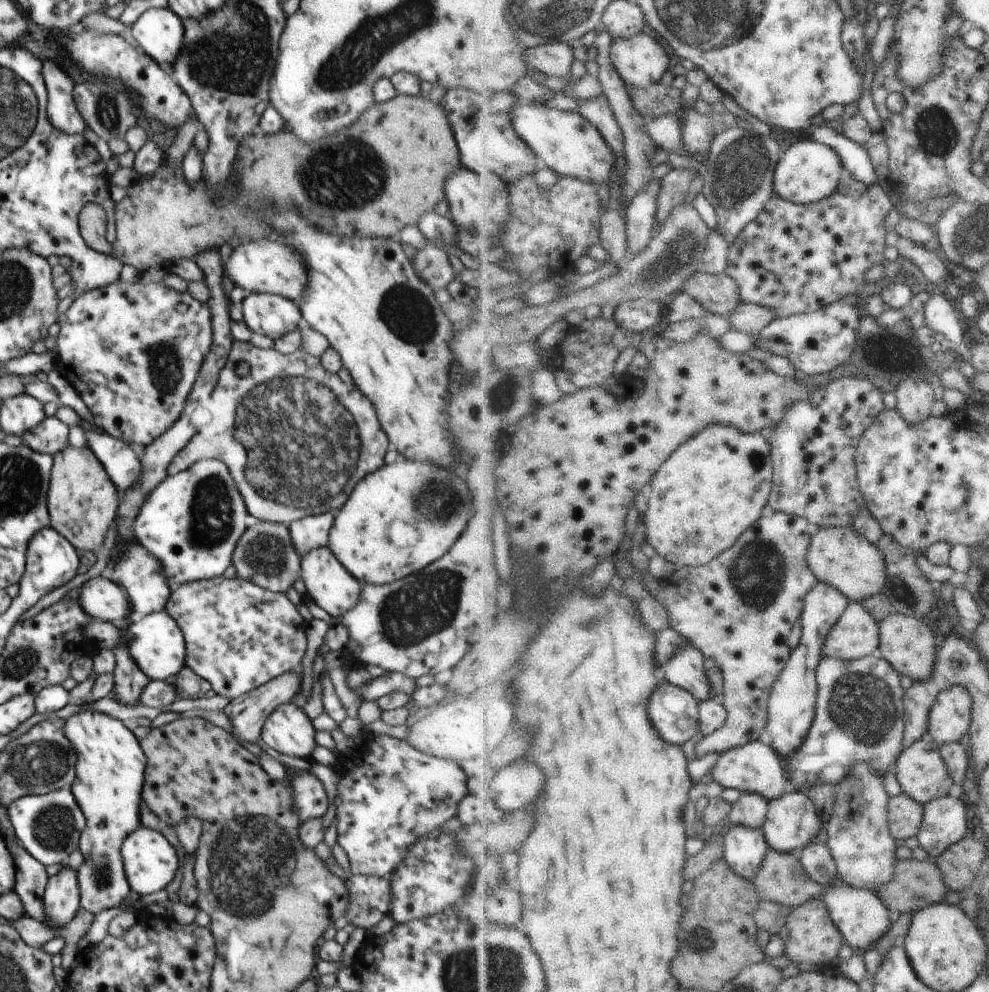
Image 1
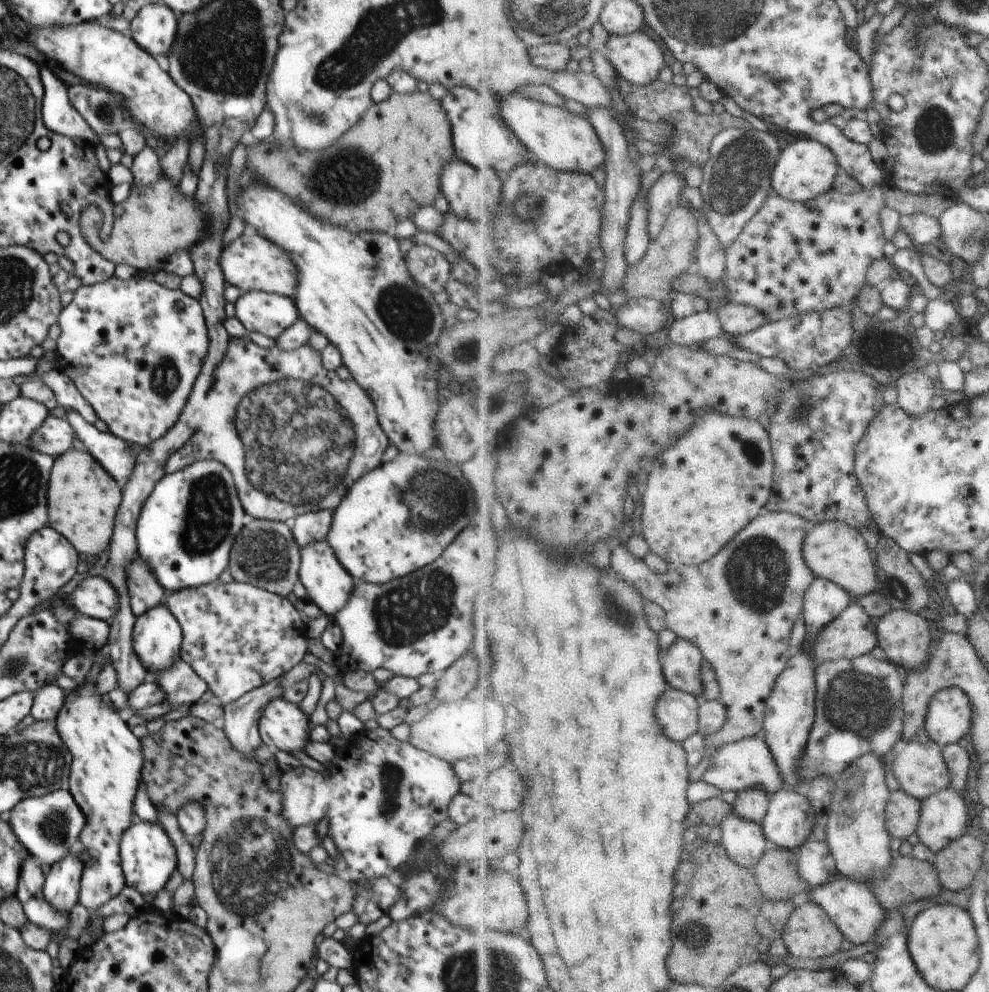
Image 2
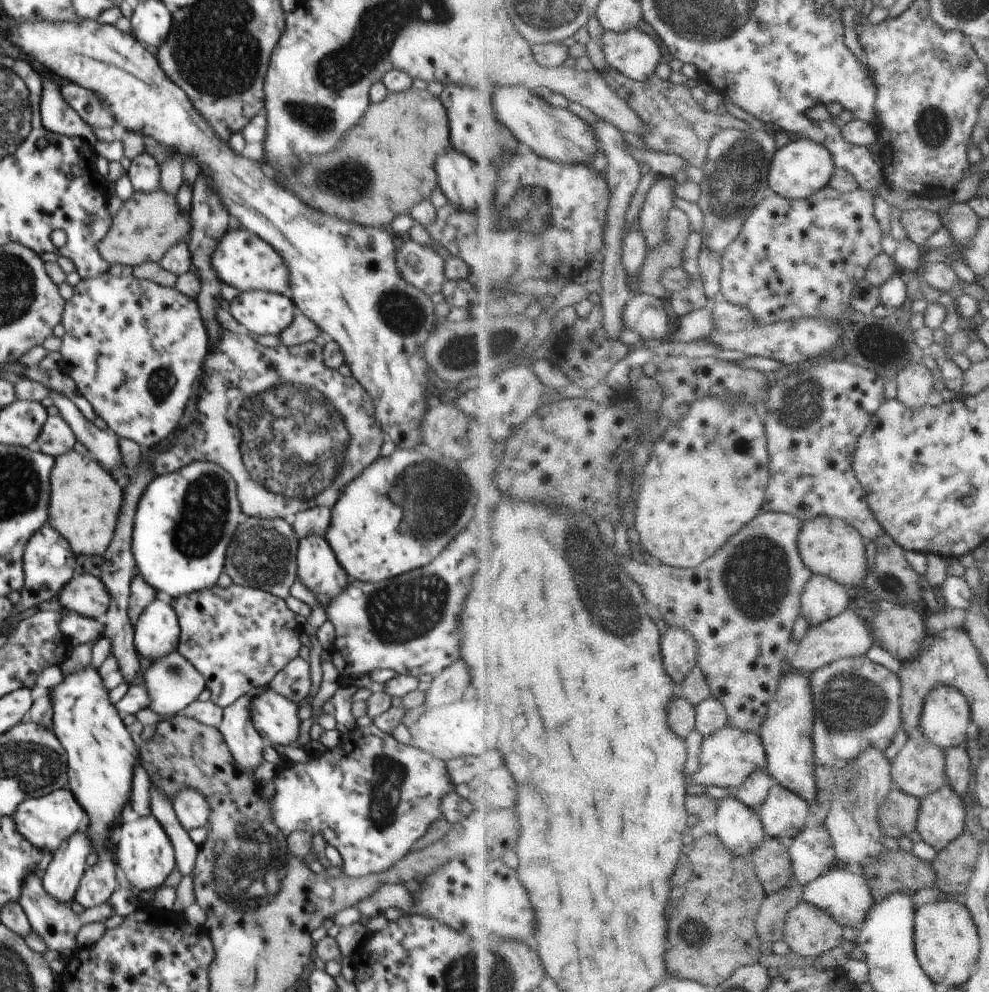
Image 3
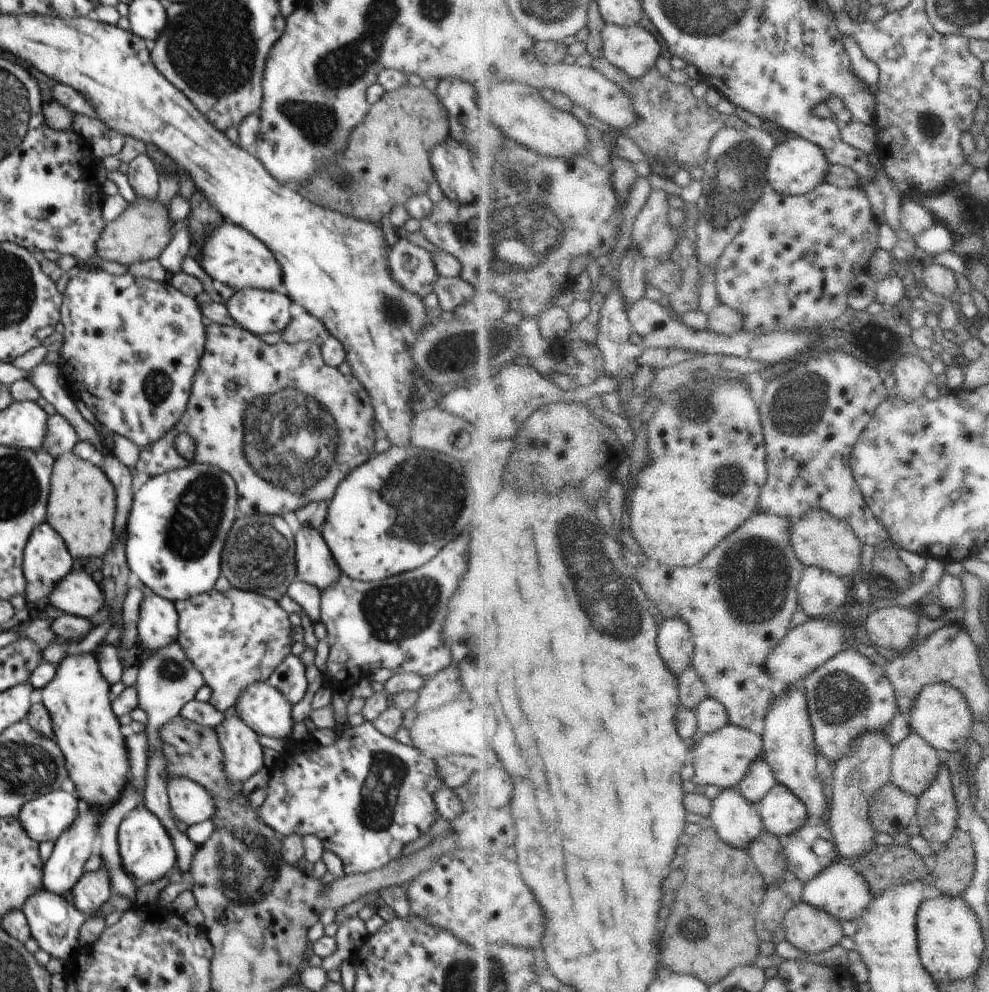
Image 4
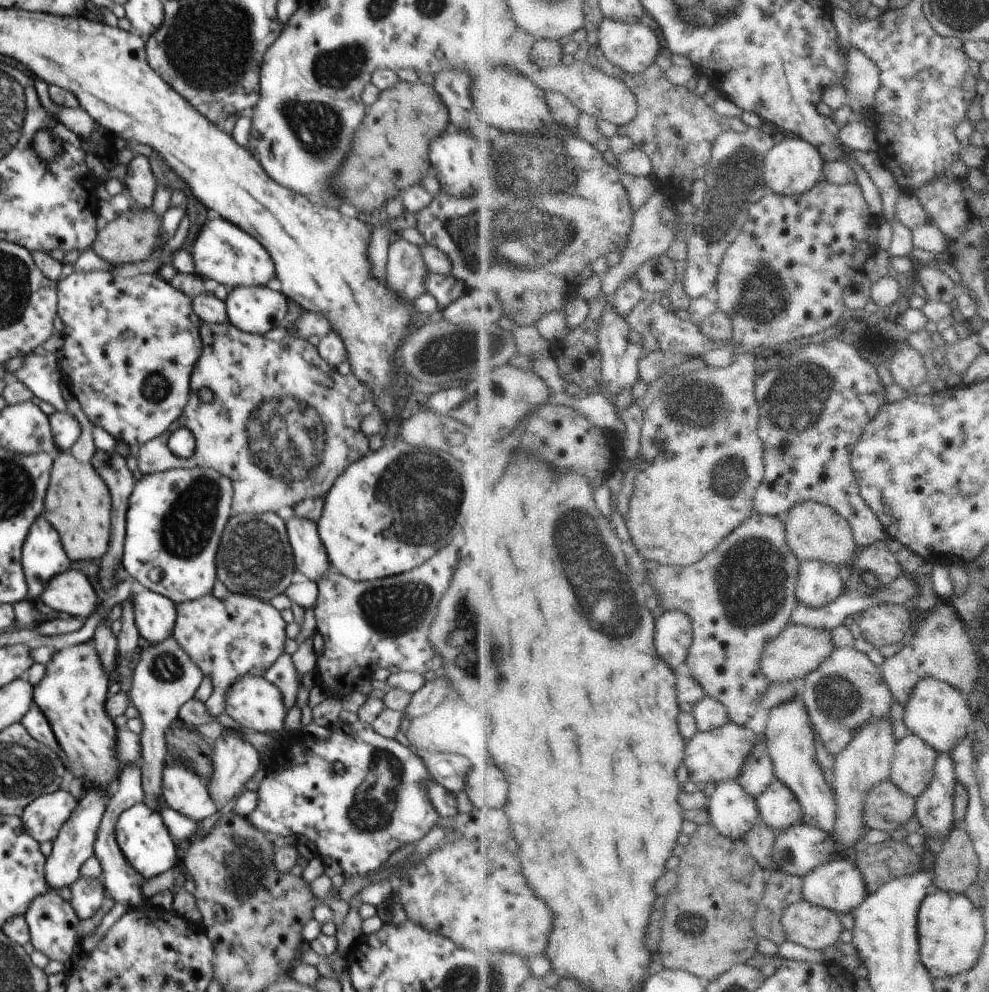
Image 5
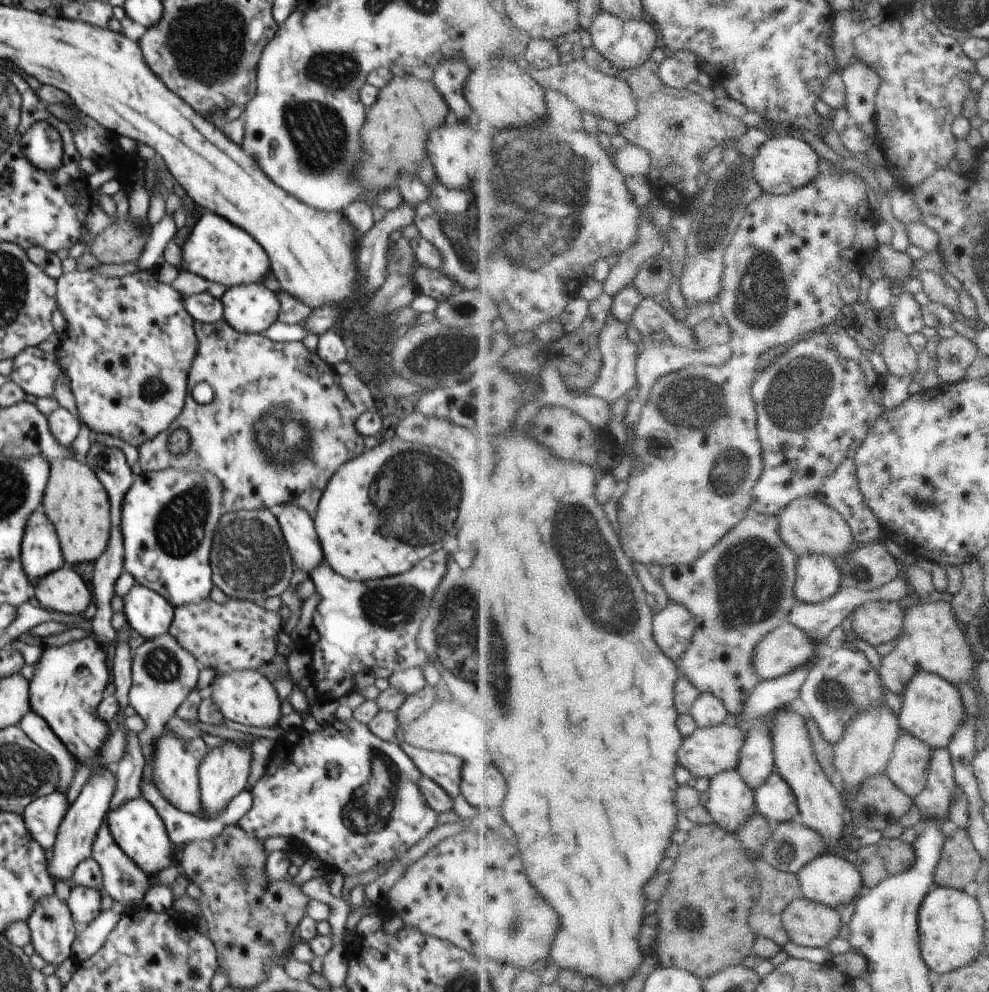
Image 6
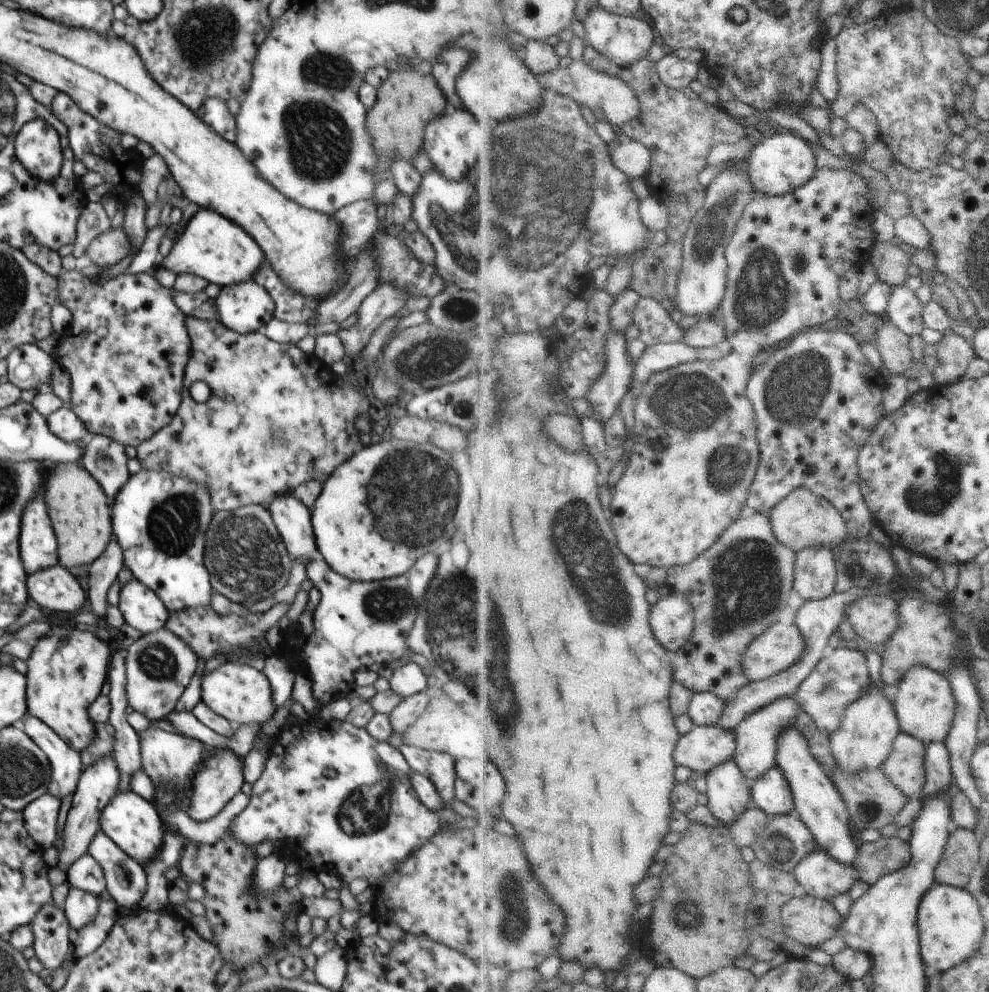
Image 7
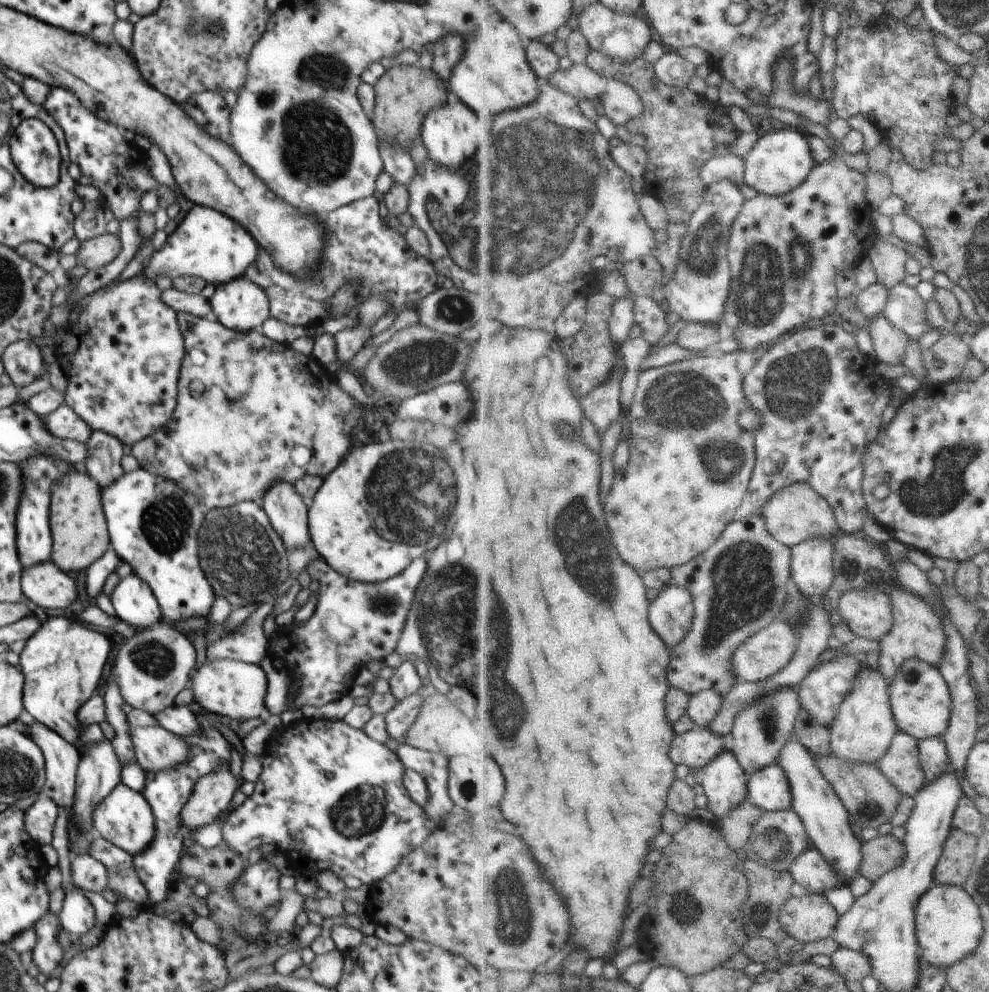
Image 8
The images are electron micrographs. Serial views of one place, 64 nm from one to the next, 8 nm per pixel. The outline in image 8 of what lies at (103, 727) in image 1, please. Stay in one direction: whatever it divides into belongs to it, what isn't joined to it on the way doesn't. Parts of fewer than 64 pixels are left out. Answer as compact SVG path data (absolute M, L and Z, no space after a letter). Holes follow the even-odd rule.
M49 616L38 632L26 641L19 654L25 678L22 697L24 708L36 721L75 745L83 732L78 711L97 693L100 679L105 676L105 666L111 662L108 656L110 643L103 634L86 628L74 618ZM80 890L66 892L59 916L65 932L86 938L87 932L95 925L95 908L90 899Z

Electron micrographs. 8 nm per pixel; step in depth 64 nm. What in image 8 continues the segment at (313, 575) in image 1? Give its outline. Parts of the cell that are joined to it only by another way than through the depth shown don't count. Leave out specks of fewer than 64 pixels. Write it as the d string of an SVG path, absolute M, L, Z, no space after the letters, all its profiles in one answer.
M290 483L271 486L264 495L262 508L288 551L311 544L308 506Z

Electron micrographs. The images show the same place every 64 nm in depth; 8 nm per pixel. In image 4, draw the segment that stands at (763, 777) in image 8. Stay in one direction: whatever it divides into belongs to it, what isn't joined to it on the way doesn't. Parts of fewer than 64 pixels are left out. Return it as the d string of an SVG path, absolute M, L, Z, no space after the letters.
M778 783L760 802L763 821L768 832L792 836L808 824L809 806L790 787Z

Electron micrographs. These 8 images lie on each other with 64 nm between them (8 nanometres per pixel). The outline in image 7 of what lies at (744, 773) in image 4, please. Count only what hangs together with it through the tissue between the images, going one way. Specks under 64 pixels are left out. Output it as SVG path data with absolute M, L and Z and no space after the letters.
M722 725L697 726L689 735L683 735L675 757L679 765L690 767L698 775L707 775L725 762L735 760L738 737L736 731Z

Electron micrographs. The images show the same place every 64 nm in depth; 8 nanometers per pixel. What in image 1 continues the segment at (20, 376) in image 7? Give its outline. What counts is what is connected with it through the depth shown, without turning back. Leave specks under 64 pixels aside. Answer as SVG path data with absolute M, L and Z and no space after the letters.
M100 430L85 432L87 445L107 470L120 492L127 492L141 477L142 465L137 449Z

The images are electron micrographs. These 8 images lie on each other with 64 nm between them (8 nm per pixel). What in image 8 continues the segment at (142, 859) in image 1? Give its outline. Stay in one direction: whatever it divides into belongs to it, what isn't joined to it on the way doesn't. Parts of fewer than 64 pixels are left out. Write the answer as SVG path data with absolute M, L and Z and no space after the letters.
M120 782L115 789L94 809L94 833L100 833L106 840L129 852L133 857L144 852L155 835L155 816L142 793L133 791Z

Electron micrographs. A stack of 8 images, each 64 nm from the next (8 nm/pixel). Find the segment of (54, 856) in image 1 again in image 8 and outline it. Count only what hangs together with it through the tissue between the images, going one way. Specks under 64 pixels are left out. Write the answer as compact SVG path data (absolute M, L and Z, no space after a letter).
M40 794L25 810L26 830L40 846L52 842L58 807L50 797Z

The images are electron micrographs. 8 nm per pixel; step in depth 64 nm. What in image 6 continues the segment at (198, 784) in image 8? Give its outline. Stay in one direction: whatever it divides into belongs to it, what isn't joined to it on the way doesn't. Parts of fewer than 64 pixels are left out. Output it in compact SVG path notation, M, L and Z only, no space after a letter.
M234 741L209 749L198 767L203 802L203 813L198 816L206 818L220 812L237 794L244 791L250 776L250 766L252 766L252 751L248 747L237 745Z

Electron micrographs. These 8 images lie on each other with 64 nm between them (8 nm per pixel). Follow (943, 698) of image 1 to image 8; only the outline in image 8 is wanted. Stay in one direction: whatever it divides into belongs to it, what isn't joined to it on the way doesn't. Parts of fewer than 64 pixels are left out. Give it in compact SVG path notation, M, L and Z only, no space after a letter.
M921 658L910 659L892 684L893 707L901 730L924 740L944 734L952 720L952 691L941 669Z

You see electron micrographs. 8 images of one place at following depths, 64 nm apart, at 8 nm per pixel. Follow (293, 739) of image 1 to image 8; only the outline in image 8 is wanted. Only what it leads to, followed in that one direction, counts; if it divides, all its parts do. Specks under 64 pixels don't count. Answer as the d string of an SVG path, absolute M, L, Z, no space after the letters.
M234 659L206 660L198 670L191 672L190 686L196 702L204 710L238 723L258 718L268 711L265 703L268 688L266 673L261 667L247 662Z

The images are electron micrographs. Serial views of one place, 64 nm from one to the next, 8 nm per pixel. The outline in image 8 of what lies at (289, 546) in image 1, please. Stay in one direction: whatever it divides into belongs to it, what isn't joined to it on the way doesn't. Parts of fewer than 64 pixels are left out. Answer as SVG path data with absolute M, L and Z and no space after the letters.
M240 501L234 506L206 511L197 534L199 563L217 596L224 596L233 608L263 603L272 599L276 589L289 576L289 554L280 535L274 530L263 508L252 501Z

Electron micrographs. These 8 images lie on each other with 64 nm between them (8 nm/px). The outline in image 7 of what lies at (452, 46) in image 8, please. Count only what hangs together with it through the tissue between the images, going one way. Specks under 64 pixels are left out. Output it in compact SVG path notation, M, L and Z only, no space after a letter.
M445 47L441 50L438 60L433 63L433 71L430 76L434 78L437 85L441 88L441 91L445 94L447 102L450 108L458 109L464 108L458 93L455 91L455 82L461 72L468 66L470 62L471 54L460 47Z

